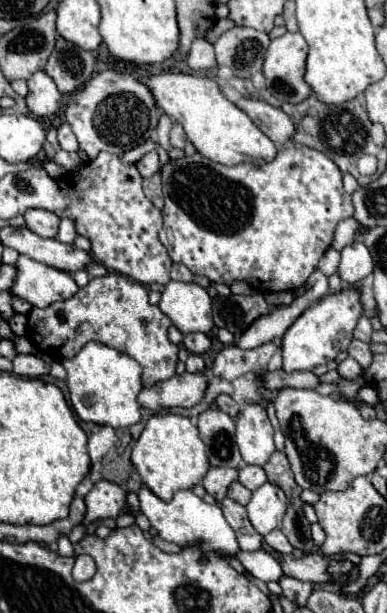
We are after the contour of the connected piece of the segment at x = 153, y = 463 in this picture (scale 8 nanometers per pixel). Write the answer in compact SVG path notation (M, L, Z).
M157 413L149 417L139 441L133 447L131 463L141 475L143 485L161 501L171 501L175 491L193 489L209 471L205 443L199 439L197 427L187 417L175 413Z

